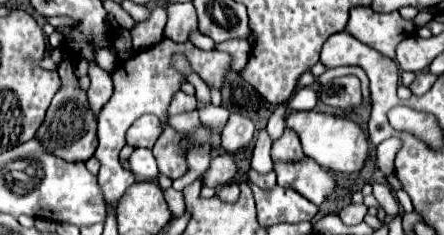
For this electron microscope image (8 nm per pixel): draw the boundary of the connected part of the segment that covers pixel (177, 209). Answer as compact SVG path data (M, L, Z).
M163 189L165 193L165 199L169 203L169 209L175 217L181 217L183 211L185 211L185 199L183 199L183 193L181 191L175 191L175 189Z

